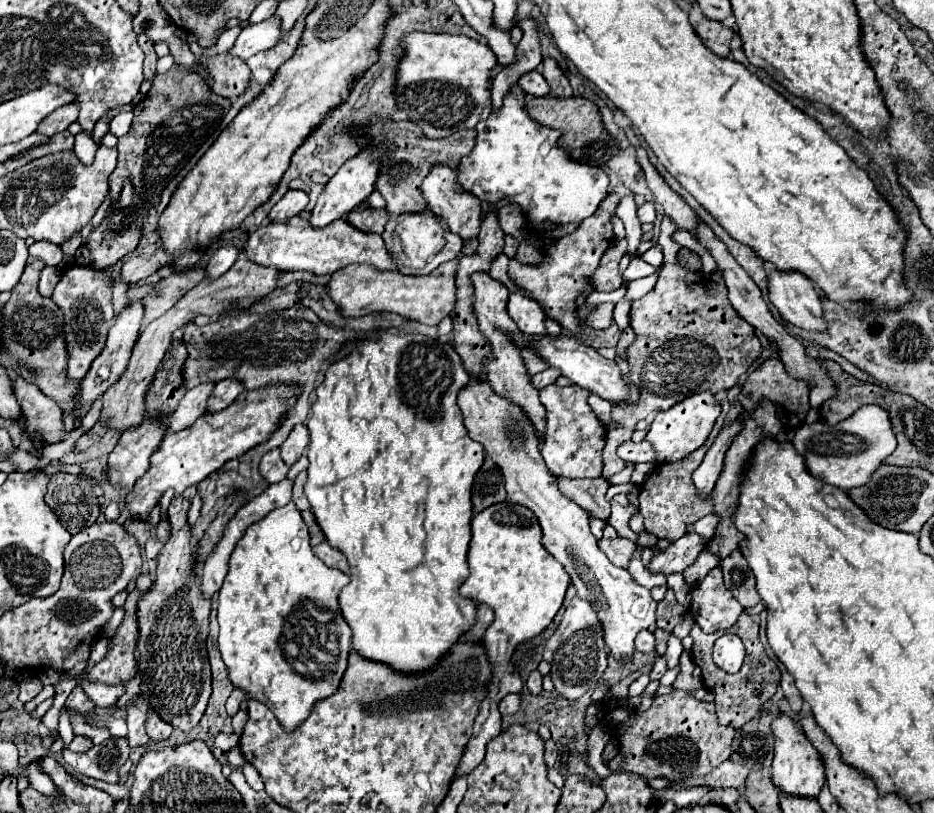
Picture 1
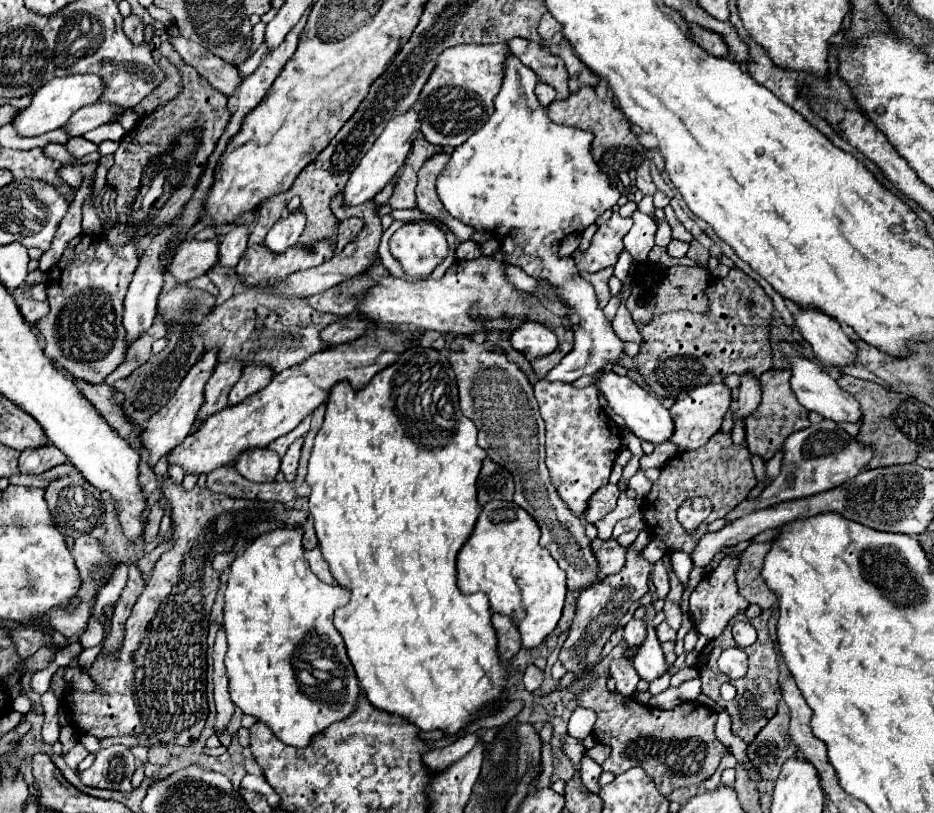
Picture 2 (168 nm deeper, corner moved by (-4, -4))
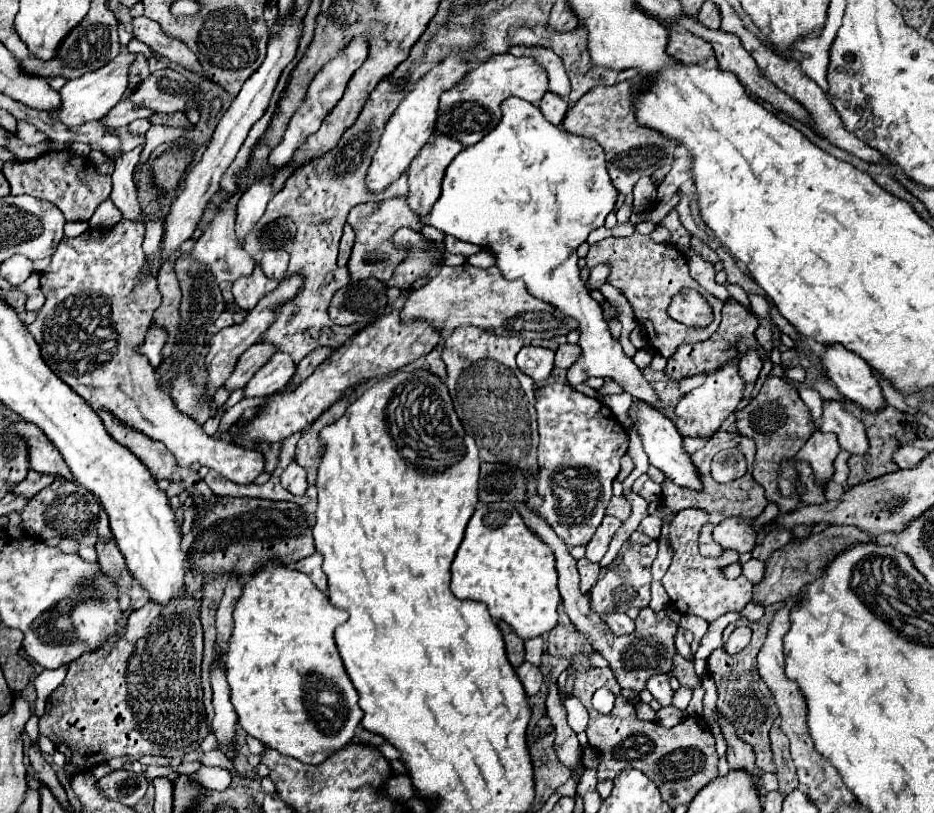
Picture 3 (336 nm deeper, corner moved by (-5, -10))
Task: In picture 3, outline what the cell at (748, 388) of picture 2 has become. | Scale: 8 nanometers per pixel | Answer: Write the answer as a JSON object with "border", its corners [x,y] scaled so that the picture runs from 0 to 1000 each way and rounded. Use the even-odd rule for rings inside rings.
{"border":[[[802,431],[802,433],[793,440],[793,445],[791,445],[791,460],[793,460],[793,465],[796,465],[798,470],[808,470],[810,462],[813,462],[813,458],[815,458],[815,453],[817,453],[817,445],[815,445],[815,440],[808,435],[808,431]]]}

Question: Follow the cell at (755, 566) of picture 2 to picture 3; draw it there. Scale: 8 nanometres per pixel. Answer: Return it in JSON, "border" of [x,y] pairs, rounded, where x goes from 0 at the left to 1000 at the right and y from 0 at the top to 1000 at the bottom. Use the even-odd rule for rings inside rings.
{"border":[[[888,647],[881,654],[864,659],[860,664],[847,664],[838,674],[830,677],[823,684],[823,689],[819,691],[817,713],[806,718],[806,740],[815,743],[815,745],[825,745],[830,740],[843,738],[845,733],[853,733],[864,716],[873,713],[881,704],[881,699],[890,684],[909,674],[915,667],[926,667],[926,664],[937,664],[937,662],[915,647]]]}

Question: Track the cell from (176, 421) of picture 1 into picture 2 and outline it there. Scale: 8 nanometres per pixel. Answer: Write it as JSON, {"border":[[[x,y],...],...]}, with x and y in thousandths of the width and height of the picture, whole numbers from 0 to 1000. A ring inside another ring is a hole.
{"border":[[[244,443],[231,450],[227,465],[221,472],[221,482],[218,482],[218,497],[212,507],[212,517],[223,514],[229,507],[236,507],[244,499],[244,485],[246,477],[255,470],[255,462],[259,460],[259,443]]]}

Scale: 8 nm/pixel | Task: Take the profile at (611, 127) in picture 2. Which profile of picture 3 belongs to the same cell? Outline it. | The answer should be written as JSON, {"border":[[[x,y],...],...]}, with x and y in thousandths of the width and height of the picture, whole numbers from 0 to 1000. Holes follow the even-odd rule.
{"border":[[[680,93],[669,101],[663,101],[658,106],[637,106],[637,111],[631,111],[624,121],[620,121],[605,140],[603,157],[611,165],[637,170],[650,194],[652,216],[656,221],[656,229],[663,239],[676,239],[680,224],[686,216],[697,216],[703,207],[721,202],[721,185],[723,175],[716,170],[710,170],[708,165],[701,165],[701,160],[693,160],[684,155],[676,140],[676,108],[688,106],[688,96]]]}

